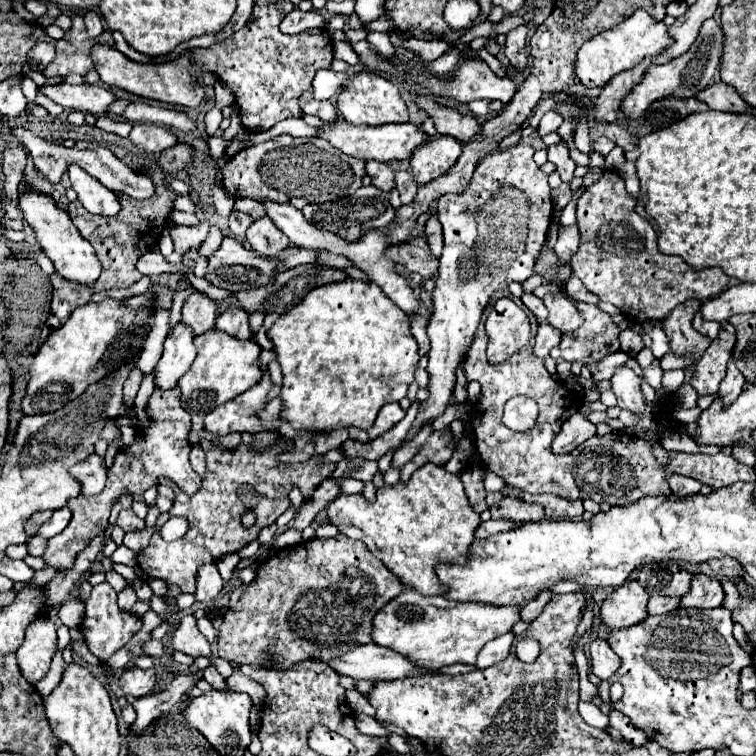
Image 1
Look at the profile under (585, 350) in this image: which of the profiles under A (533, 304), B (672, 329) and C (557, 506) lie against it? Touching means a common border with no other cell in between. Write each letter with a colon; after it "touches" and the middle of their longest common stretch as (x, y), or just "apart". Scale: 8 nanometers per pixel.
A: apart
B: apart
C: apart

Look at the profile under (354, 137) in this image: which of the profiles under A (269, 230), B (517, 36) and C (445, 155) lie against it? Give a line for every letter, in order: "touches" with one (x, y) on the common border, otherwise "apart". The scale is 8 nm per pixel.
A: apart
B: apart
C: touches (416, 147)

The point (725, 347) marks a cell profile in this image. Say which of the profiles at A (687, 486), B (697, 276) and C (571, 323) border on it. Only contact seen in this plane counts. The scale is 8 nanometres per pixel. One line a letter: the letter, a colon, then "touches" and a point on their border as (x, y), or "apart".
A: apart
B: apart
C: apart

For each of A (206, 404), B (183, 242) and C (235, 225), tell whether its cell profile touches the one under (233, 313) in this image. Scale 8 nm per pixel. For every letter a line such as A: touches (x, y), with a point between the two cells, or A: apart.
A: touches (231, 336)
B: apart
C: apart

